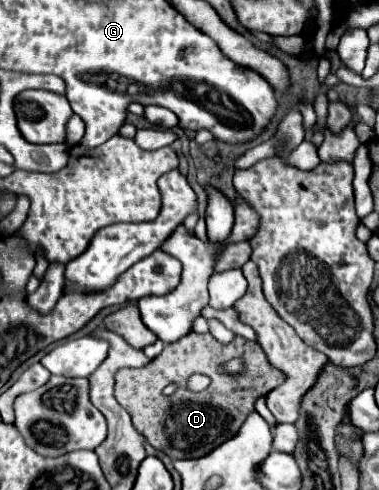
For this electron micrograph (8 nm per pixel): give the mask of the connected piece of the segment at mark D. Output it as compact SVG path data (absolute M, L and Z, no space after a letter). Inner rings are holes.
M189 333L165 345L163 353L145 367L117 371L115 379L115 399L129 411L133 425L155 449L167 453L171 459L197 459L235 437L247 415L255 411L255 401L279 387L285 381L285 373L267 361L255 341L235 337L233 343L223 345L211 333ZM233 357L243 359L245 371L239 375L223 375L219 369L221 363ZM193 373L207 375L211 385L201 393L189 391L187 381ZM169 383L179 383L179 389L175 395L165 397L161 391Z

